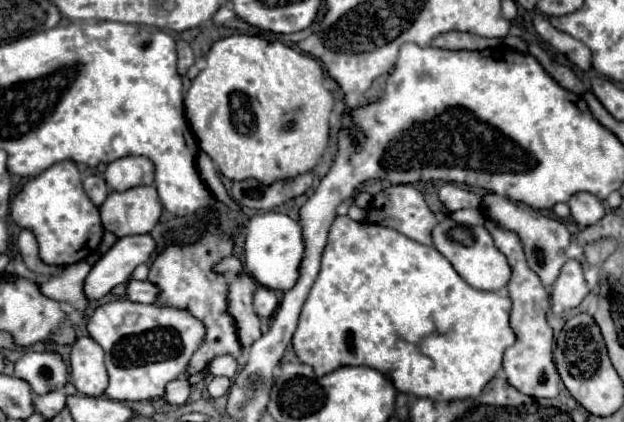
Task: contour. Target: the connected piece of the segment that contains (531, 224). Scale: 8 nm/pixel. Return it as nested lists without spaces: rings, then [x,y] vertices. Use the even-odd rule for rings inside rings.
[[[488,193],[484,195],[484,207],[482,207],[484,215],[498,221],[502,227],[506,227],[508,231],[514,231],[520,235],[522,239],[522,245],[524,245],[524,251],[526,251],[526,257],[528,257],[528,265],[530,269],[542,279],[542,283],[546,287],[550,287],[562,265],[566,263],[566,249],[570,245],[570,233],[566,229],[566,225],[558,219],[552,219],[552,217],[546,217],[544,213],[532,209],[532,207],[522,207],[522,205],[516,205],[512,203],[510,199],[506,197],[500,197],[496,193]]]

